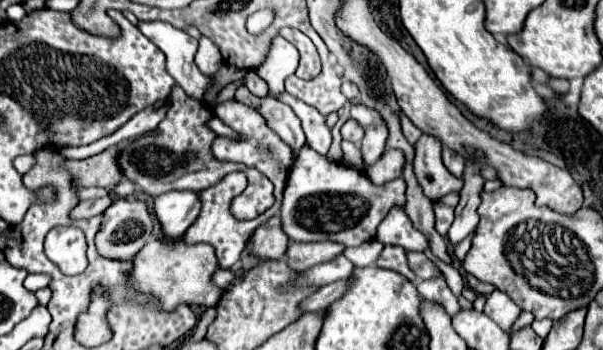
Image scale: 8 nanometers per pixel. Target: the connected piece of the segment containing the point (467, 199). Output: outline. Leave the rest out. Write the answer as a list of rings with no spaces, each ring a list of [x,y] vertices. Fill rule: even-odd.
[[[467,163],[465,165],[465,175],[463,175],[463,189],[461,189],[461,201],[455,207],[455,221],[448,231],[448,239],[451,243],[459,243],[465,237],[475,231],[479,223],[477,207],[481,203],[481,189],[483,189],[483,177],[479,175],[481,165],[479,163]]]

